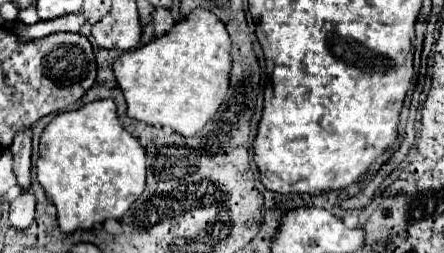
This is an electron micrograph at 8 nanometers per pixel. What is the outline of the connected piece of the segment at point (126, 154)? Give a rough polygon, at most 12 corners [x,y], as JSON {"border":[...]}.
{"border":[[113,99],[59,113],[37,181],[63,233],[121,219],[145,149]]}

